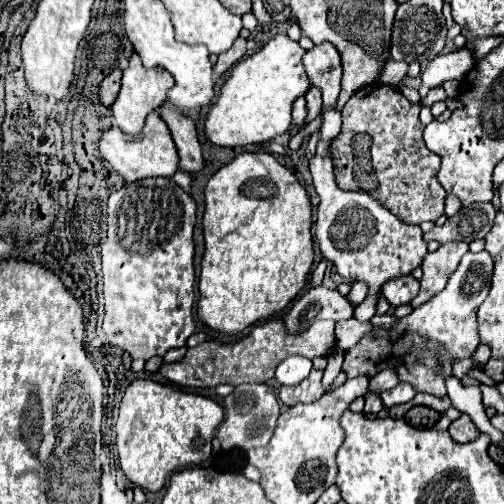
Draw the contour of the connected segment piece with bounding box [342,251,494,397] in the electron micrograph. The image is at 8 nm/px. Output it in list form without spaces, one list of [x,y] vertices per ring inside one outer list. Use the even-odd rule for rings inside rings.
[[[488,251],[466,253],[458,265],[458,271],[452,273],[452,277],[448,279],[448,285],[436,297],[416,307],[410,315],[398,319],[392,325],[392,329],[374,327],[370,335],[364,335],[358,345],[354,345],[352,349],[344,353],[342,371],[346,373],[346,377],[348,379],[358,377],[358,375],[374,377],[382,369],[388,369],[388,367],[394,369],[394,363],[390,361],[400,361],[400,367],[404,367],[402,369],[404,373],[396,373],[400,383],[410,383],[418,393],[444,397],[446,395],[444,381],[452,375],[452,365],[460,359],[472,357],[472,353],[480,345],[476,311],[490,291],[492,267],[494,267],[494,261],[488,255]],[[424,351],[436,353],[438,363],[440,363],[440,373],[420,363],[420,355]]]

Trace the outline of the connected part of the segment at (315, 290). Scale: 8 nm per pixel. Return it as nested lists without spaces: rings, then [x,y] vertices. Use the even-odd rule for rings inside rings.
[[[322,285],[308,289],[300,295],[292,309],[284,315],[284,327],[288,335],[298,335],[306,331],[318,319],[350,319],[354,315],[352,305],[334,289],[326,289]]]

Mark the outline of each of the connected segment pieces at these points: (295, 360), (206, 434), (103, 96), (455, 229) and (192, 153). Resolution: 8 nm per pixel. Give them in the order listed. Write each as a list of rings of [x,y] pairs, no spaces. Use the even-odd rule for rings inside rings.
[[[286,357],[276,367],[276,381],[280,385],[296,385],[308,377],[312,371],[312,361],[304,357]]]
[[[148,379],[132,381],[124,391],[116,423],[116,447],[124,475],[144,491],[160,491],[174,471],[200,465],[210,457],[210,441],[222,417],[222,407],[210,397],[184,393]]]
[[[112,69],[112,73],[108,73],[100,87],[98,87],[98,99],[104,107],[110,107],[120,91],[120,79],[122,79],[122,71],[120,69]]]
[[[474,203],[472,207],[462,207],[454,217],[446,219],[442,227],[434,227],[424,233],[424,241],[464,241],[472,243],[474,239],[484,239],[490,231],[496,217],[492,203]]]
[[[166,103],[160,105],[160,117],[164,119],[164,123],[168,125],[172,133],[172,141],[180,157],[180,169],[186,173],[200,171],[204,165],[204,159],[202,159],[198,137],[196,137],[194,121],[186,113],[180,113],[180,109],[172,109]]]

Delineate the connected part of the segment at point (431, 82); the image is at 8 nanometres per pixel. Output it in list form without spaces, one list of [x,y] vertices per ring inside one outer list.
[[[458,49],[454,53],[436,55],[434,59],[428,61],[426,69],[420,75],[422,79],[420,96],[425,97],[430,89],[440,87],[444,81],[464,79],[472,67],[474,67],[474,59],[468,49]]]

